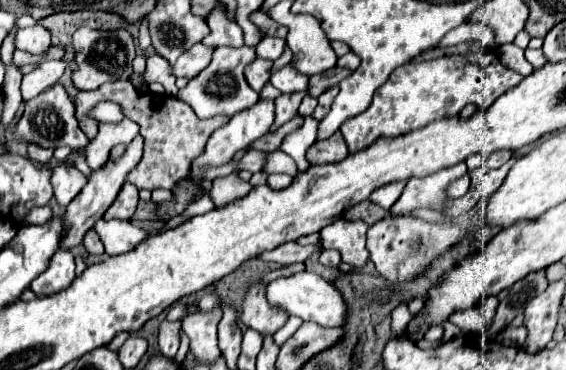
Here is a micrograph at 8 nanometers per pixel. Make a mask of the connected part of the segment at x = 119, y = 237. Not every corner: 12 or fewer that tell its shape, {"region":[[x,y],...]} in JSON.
{"region":[[100,219],[98,231],[108,255],[136,249],[148,231],[122,219]]}

